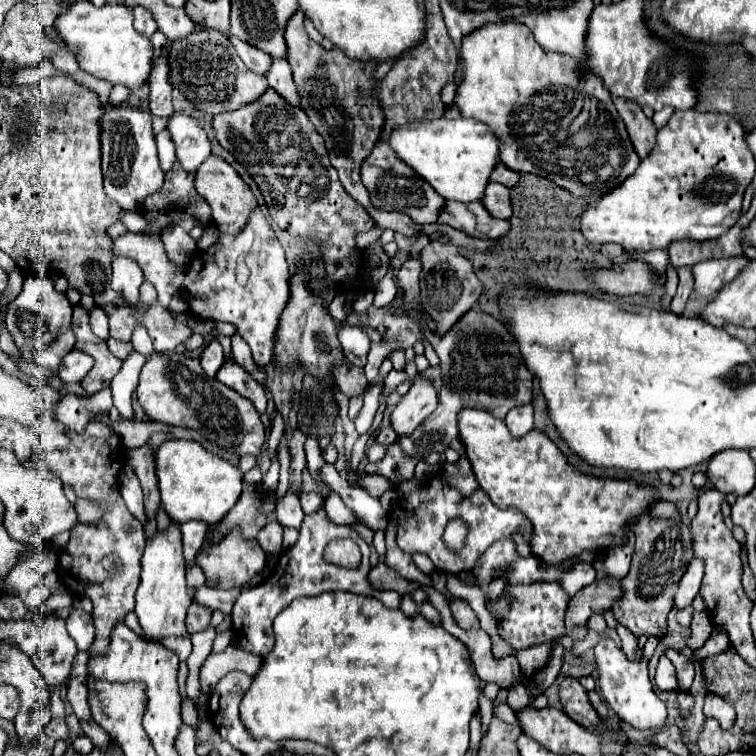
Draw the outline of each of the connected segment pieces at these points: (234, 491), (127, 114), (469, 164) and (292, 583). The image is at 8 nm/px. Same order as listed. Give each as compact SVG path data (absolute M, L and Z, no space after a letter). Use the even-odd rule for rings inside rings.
M167 439L163 441L155 451L155 473L159 479L159 491L161 491L161 505L165 513L175 523L185 521L203 521L203 523L219 523L229 509L237 503L241 491L243 491L243 475L237 467L233 467L227 459L221 459L219 455L209 453L201 443L187 441L187 439Z
M105 105L105 117L101 119L101 151L103 151L103 189L109 199L119 203L125 211L137 211L141 201L149 193L161 189L163 171L157 159L157 145L151 131L151 115L135 107L109 107Z
M441 117L433 121L413 121L395 127L387 141L405 165L419 173L441 197L453 201L479 201L489 183L489 175L499 161L497 137L477 119Z
M323 507L319 511L315 511L315 513L311 513L311 515L305 515L303 525L299 529L299 541L291 549L281 553L281 559L279 559L275 571L263 583L259 583L257 587L253 587L249 591L243 591L239 595L239 599L235 601L231 617L233 617L233 621L241 621L241 623L233 625L233 641L237 645L241 645L243 649L249 649L255 655L267 655L275 645L273 619L293 599L297 599L297 597L313 597L313 595L319 595L319 593L325 593L325 591L345 589L345 591L357 593L357 595L371 595L371 597L381 599L389 609L399 609L401 607L401 595L399 593L379 591L379 589L373 589L369 585L369 581L367 581L369 567L371 567L369 565L369 545L353 529L333 523L327 517L327 511ZM339 537L349 537L359 545L363 557L361 557L361 565L357 569L345 569L341 565L333 565L333 563L325 561L323 553L325 553L327 543L333 541L333 539L339 539Z

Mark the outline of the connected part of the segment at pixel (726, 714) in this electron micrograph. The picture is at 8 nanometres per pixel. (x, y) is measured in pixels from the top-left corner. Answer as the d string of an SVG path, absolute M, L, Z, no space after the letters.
M711 693L705 699L707 699L705 707L703 707L705 717L715 717L721 723L723 729L729 729L733 725L733 721L735 721L735 709L729 703L721 701L719 697L715 697Z

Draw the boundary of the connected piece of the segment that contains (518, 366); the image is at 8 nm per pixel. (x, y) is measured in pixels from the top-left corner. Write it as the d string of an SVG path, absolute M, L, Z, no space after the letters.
M467 311L447 335L427 337L435 347L441 367L443 367L443 385L439 389L439 405L437 409L411 433L409 437L397 437L397 445L403 449L407 457L415 457L419 461L425 459L425 453L445 451L449 443L457 437L457 411L463 407L477 407L489 411L491 415L503 419L509 409L515 405L525 405L531 401L533 375L527 371L519 345L509 335L505 325L481 311Z

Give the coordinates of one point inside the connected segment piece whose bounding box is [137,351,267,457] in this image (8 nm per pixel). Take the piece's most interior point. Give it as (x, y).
(173, 389)

